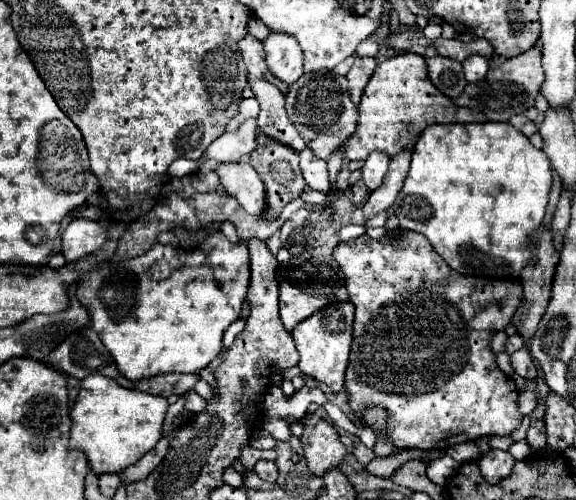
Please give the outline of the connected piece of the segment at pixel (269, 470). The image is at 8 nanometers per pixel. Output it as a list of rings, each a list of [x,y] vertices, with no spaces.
[[[258,461],[254,465],[254,471],[264,479],[264,481],[276,481],[276,463],[274,461]]]

